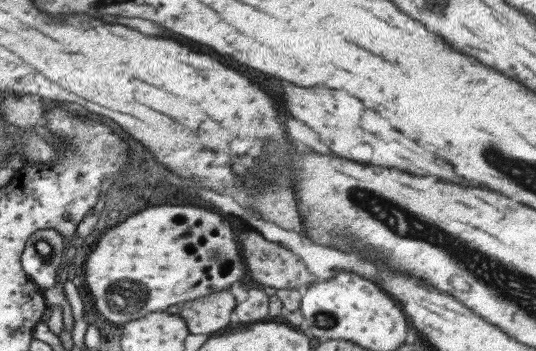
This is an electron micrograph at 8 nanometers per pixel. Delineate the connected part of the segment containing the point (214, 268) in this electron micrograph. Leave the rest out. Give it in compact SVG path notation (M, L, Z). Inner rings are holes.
M154 206L154 208L146 208L142 212L136 212L136 214L128 216L124 222L116 224L114 228L106 230L106 234L102 235L100 240L96 242L96 246L92 248L88 258L86 258L84 282L86 282L86 288L88 288L90 296L92 296L92 300L94 300L94 308L110 322L124 324L130 320L136 320L138 317L146 315L146 313L165 310L168 306L172 306L172 304L182 304L183 302L209 295L210 293L229 289L232 282L240 281L246 269L241 251L236 246L236 243L238 242L234 240L229 222L224 220L218 212L210 208L208 210L192 208L192 206Z

